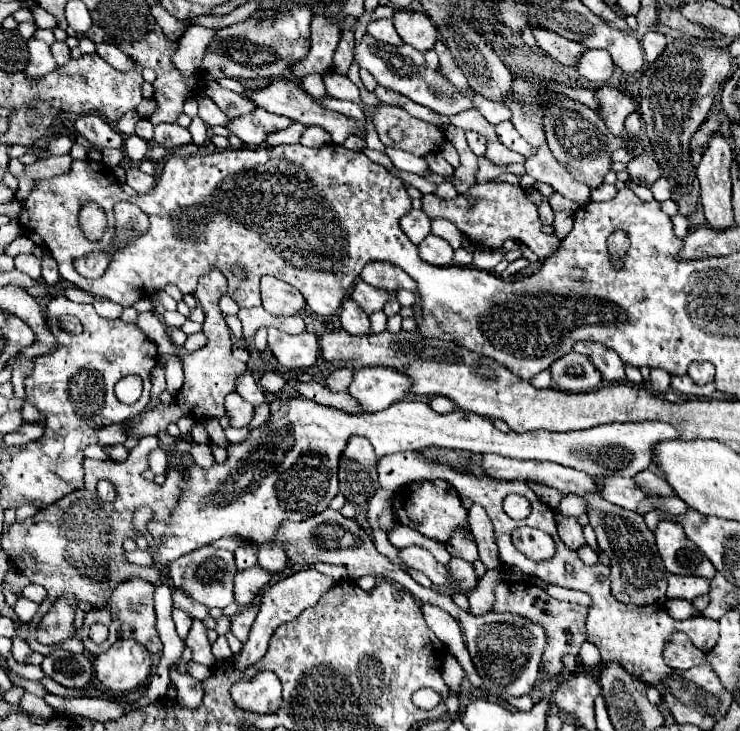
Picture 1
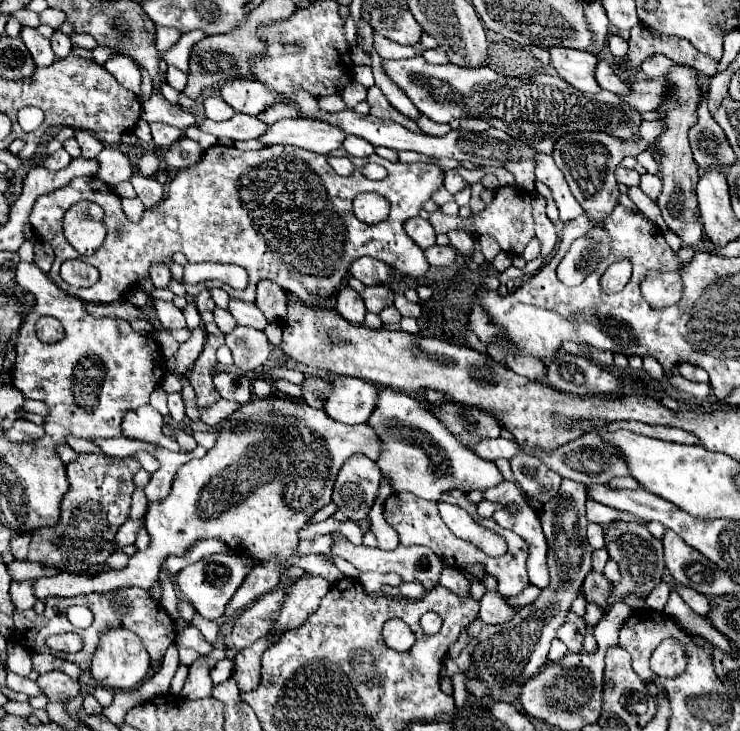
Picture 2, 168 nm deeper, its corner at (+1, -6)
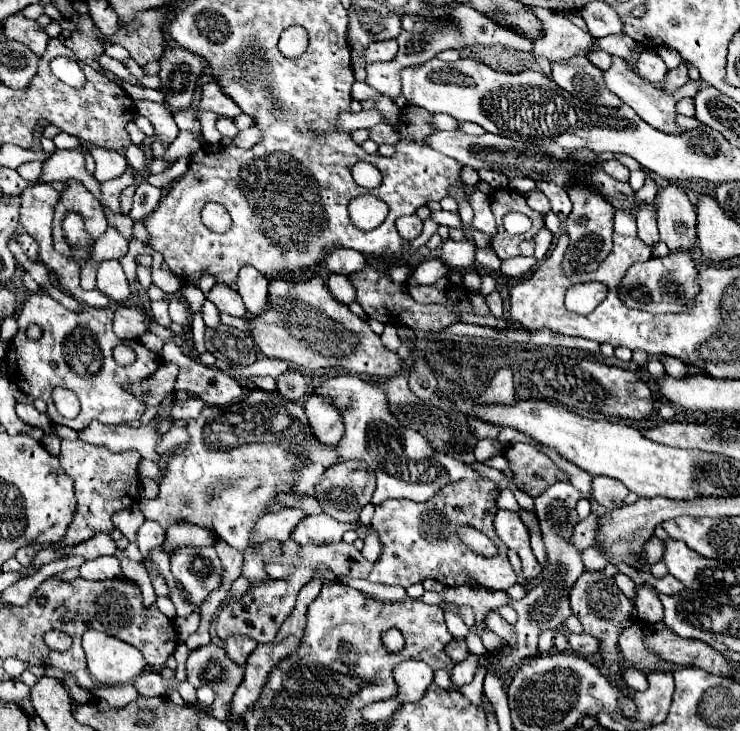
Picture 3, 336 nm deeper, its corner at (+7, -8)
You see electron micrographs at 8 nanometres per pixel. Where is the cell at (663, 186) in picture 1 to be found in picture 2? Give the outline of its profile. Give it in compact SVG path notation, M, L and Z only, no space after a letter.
M646 173L644 177L642 177L642 181L640 181L640 189L650 197L650 199L658 199L658 193L662 191L662 181L660 181L660 177L658 175L650 175L650 173Z

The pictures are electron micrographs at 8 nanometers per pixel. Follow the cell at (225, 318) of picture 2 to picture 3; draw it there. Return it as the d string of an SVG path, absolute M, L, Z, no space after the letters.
M204 301L204 305L202 305L202 319L204 319L204 323L206 323L208 327L216 327L216 325L220 325L218 309L216 309L214 303Z

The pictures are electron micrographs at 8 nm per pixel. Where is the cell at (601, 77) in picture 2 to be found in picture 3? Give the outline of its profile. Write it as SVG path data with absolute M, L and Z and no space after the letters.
M612 57L612 67L608 71L604 71L604 81L608 85L608 89L612 93L616 93L628 107L632 107L648 125L652 127L658 127L660 131L664 133L684 133L682 127L678 127L676 123L676 103L682 99L682 97L694 97L700 89L700 83L696 81L688 81L684 87L676 89L674 93L664 93L660 87L640 79L640 75L636 75L636 71L632 67L628 67L628 63L620 57Z

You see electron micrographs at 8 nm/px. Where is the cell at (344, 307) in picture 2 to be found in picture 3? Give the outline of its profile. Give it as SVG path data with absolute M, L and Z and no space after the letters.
M332 273L326 283L328 283L328 289L332 291L332 295L334 295L340 303L348 305L348 303L354 301L356 291L354 291L352 281L348 279L348 275L336 275L336 273Z

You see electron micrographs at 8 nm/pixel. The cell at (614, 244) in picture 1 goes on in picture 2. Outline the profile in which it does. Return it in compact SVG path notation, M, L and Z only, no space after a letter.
M624 257L624 259L618 259L614 261L606 273L602 275L602 289L606 293L616 293L616 291L622 291L624 285L630 281L630 275L632 275L632 265L630 261Z

